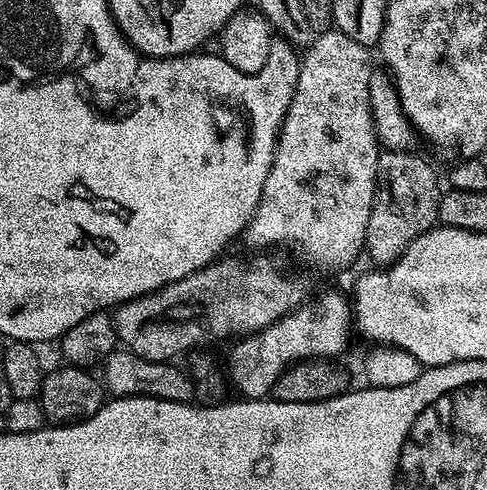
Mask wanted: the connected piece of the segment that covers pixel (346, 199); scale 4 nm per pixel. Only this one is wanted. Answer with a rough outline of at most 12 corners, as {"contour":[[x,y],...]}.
{"contour":[[372,51],[302,55],[251,248],[343,270],[364,253],[381,147]]}

